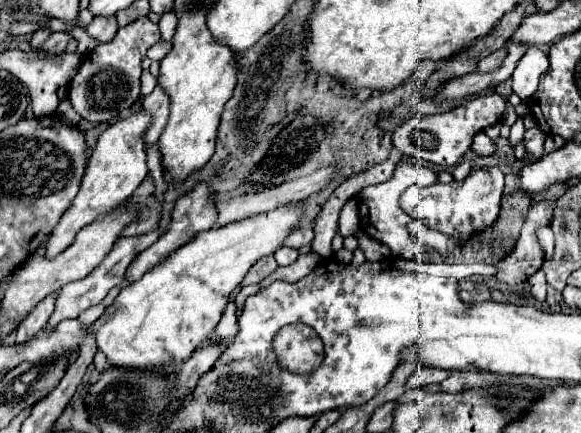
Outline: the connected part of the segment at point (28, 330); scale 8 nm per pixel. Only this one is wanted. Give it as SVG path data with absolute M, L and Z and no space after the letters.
M55 293L51 295L51 297L45 297L25 319L23 319L23 323L19 325L19 329L17 329L17 345L23 345L23 343L27 343L29 339L33 339L35 335L37 335L37 331L41 331L45 325L47 325L47 321L49 321L49 317L51 317L51 313L53 313L53 307L55 307Z

